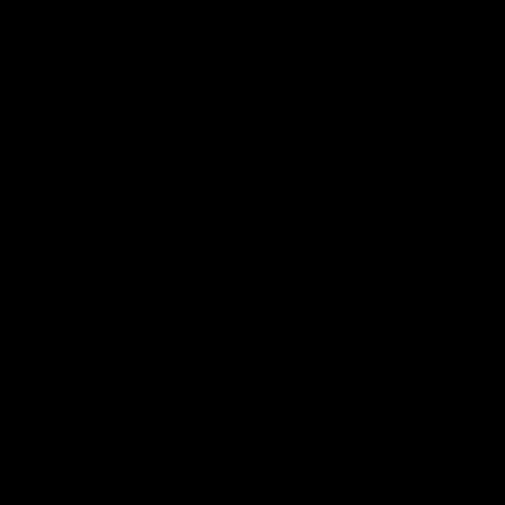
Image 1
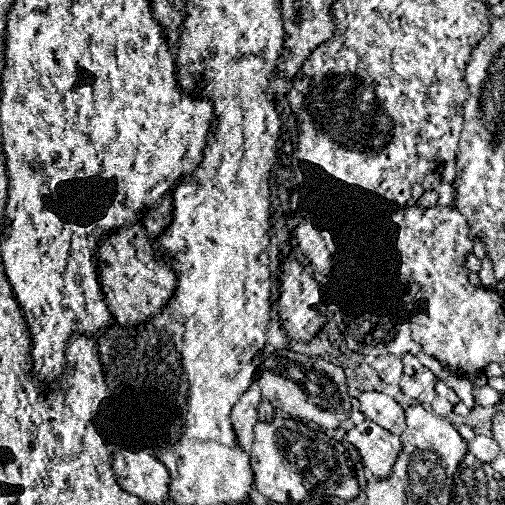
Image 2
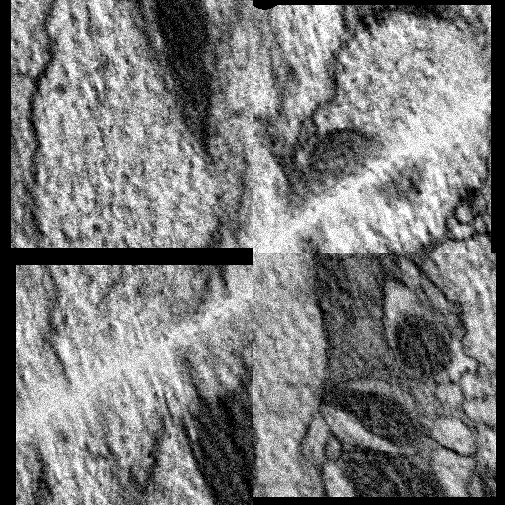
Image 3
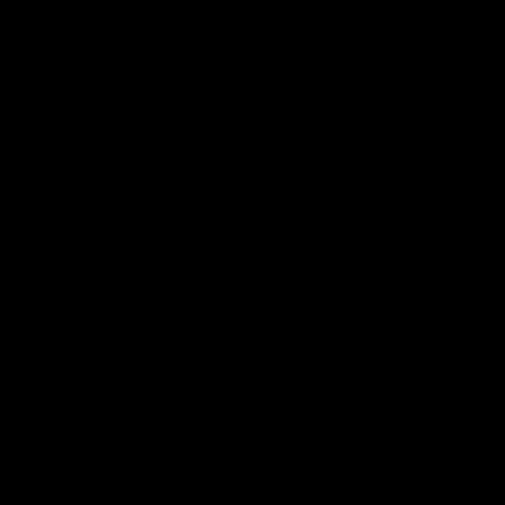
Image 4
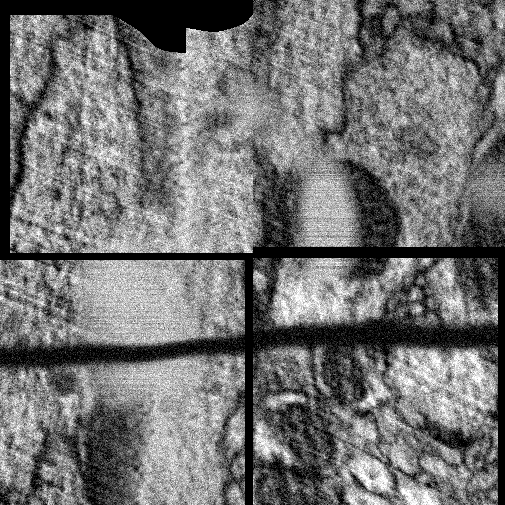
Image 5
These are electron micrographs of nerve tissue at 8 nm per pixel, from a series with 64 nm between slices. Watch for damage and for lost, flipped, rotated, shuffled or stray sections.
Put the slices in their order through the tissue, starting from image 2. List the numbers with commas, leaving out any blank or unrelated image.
2, 3, 5

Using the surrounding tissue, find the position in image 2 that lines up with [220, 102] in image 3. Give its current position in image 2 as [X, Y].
[194, 41]

